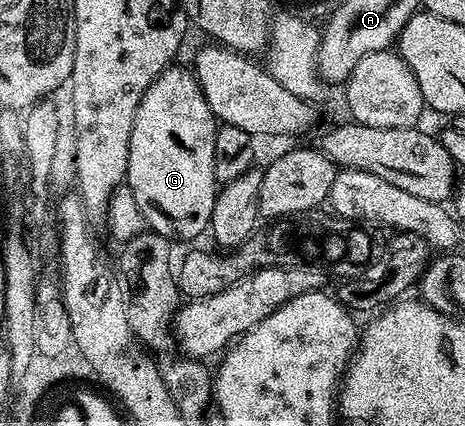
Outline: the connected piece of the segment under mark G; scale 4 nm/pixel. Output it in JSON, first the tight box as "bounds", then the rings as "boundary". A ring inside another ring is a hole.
{"bounds":[126,64,218,240],"boundary":[[[173,64],[161,72],[154,84],[144,93],[134,116],[134,128],[130,132],[130,160],[126,184],[142,208],[147,229],[161,234],[169,240],[188,238],[194,240],[209,229],[211,213],[214,210],[218,183],[214,176],[214,136],[218,119],[212,114],[206,96],[196,82],[191,69],[183,70],[180,64]]]}

